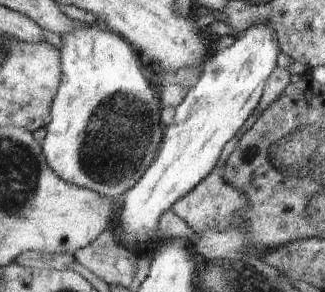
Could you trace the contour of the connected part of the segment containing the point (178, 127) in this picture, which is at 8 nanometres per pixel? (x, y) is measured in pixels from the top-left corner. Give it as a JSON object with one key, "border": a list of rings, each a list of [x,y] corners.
{"border":[[[262,22],[245,31],[230,48],[208,60],[198,84],[190,90],[182,104],[177,107],[175,123],[166,129],[166,140],[163,142],[162,152],[148,169],[145,177],[123,198],[123,213],[114,228],[115,237],[121,245],[137,251],[141,248],[134,246],[146,248],[148,242],[158,242],[158,238],[155,240],[155,233],[160,228],[162,216],[173,210],[178,201],[192,193],[216,170],[226,144],[236,134],[246,130],[255,119],[262,90],[265,90],[264,84],[276,69],[276,56],[279,53],[277,34],[266,22]]]}

